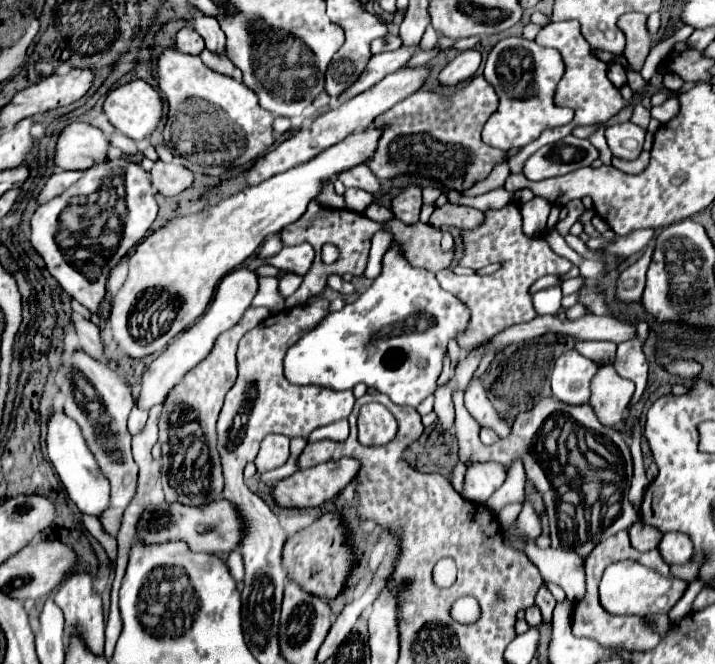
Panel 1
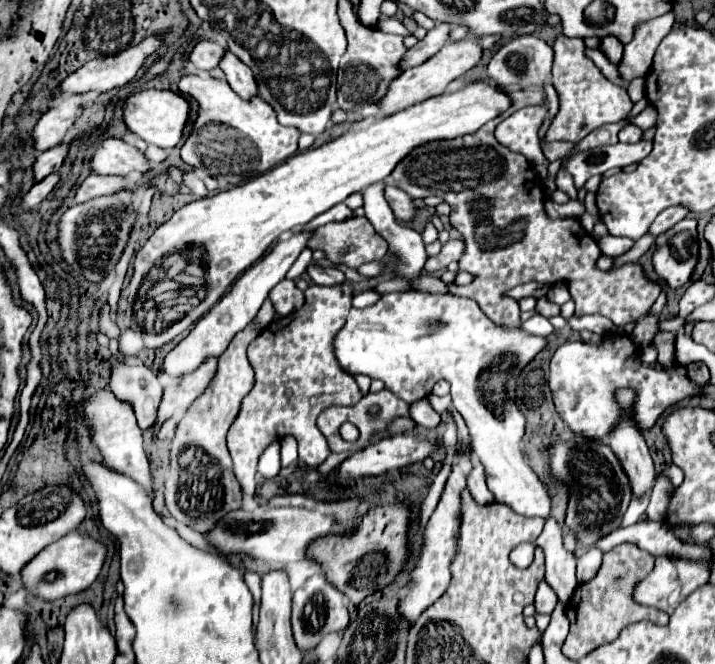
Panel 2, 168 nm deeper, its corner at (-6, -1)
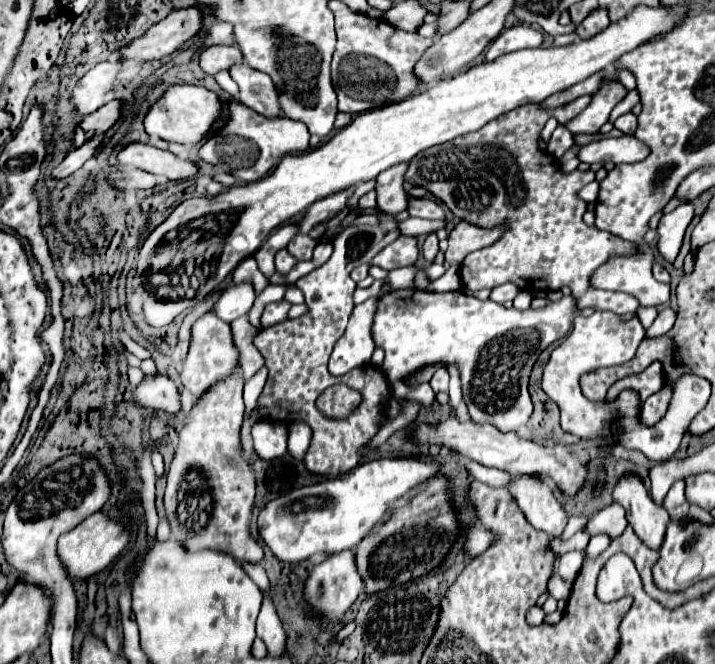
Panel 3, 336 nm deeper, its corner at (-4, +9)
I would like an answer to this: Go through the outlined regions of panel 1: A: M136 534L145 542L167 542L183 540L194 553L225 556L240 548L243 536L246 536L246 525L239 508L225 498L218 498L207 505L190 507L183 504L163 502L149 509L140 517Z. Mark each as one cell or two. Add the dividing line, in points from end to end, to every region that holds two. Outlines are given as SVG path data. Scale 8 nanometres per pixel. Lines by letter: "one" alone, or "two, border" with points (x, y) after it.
A: one

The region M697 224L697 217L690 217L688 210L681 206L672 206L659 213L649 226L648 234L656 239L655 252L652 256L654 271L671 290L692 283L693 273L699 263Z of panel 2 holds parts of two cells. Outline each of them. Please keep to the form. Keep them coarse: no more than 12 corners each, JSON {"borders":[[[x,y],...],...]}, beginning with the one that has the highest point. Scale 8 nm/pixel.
{"borders":[[[672,206],[659,213],[648,229],[657,239],[688,216],[688,210]],[[697,217],[656,239],[653,268],[671,290],[692,283]]]}

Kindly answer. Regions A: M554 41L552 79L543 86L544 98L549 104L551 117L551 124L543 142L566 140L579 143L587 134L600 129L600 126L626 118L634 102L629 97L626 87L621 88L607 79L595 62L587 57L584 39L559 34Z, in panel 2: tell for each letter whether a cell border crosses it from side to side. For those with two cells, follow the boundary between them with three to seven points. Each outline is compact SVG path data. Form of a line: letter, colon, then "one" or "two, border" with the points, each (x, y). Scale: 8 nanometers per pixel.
A: two, border (551, 82), (558, 95), (558, 110), (550, 119)

